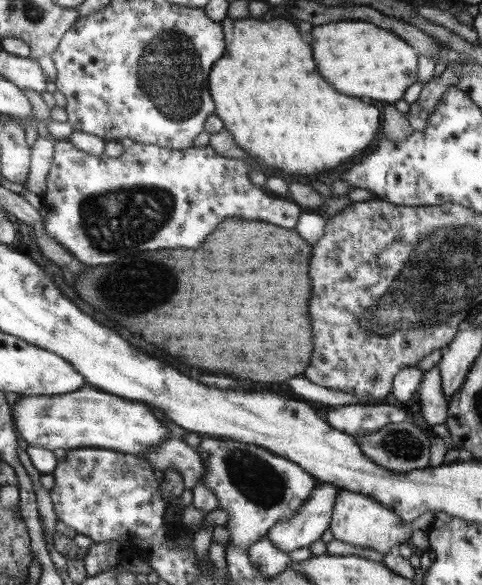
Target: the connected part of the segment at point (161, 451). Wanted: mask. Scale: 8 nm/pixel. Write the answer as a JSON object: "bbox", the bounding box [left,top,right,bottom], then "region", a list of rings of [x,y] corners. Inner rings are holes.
{"bbox":[140,436,207,489],"region":[[[170,436],[162,444],[158,444],[158,448],[154,446],[152,452],[140,454],[140,457],[148,460],[154,468],[164,473],[168,468],[178,470],[182,474],[185,489],[192,489],[199,484],[207,470],[201,455],[198,455],[194,447]]]}

